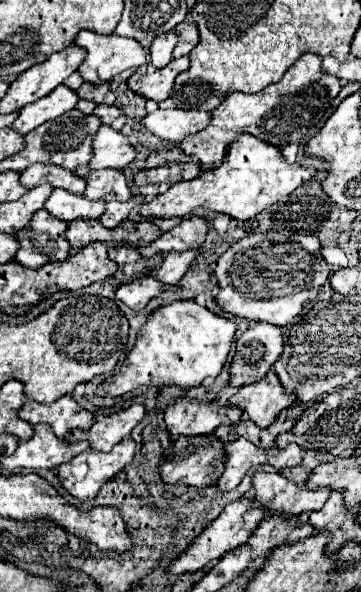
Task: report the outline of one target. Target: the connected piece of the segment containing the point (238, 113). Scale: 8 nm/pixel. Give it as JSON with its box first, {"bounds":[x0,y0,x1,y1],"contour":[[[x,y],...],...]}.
{"bounds":[180,52,342,168],"contour":[[[314,52],[302,54],[294,66],[282,76],[280,82],[256,94],[232,92],[224,102],[212,112],[212,122],[198,134],[190,134],[180,142],[180,148],[202,162],[204,168],[218,168],[226,156],[228,146],[236,132],[248,132],[264,142],[274,142],[274,146],[284,146],[310,138],[322,130],[326,120],[332,116],[332,100],[342,90],[340,78],[334,78],[322,70],[322,58]]]}

